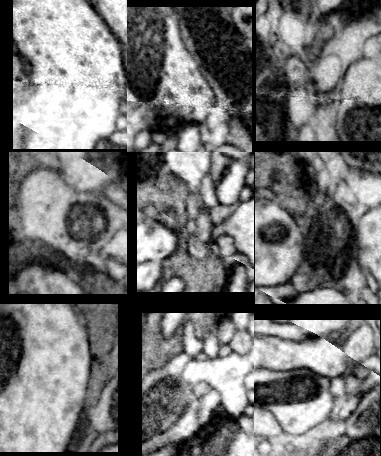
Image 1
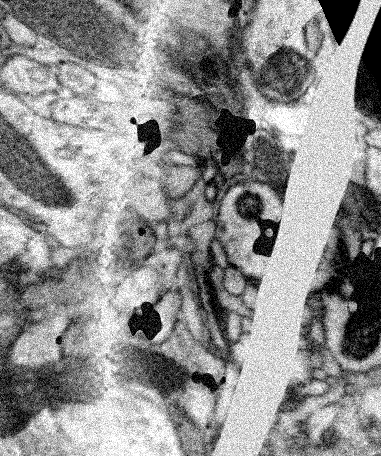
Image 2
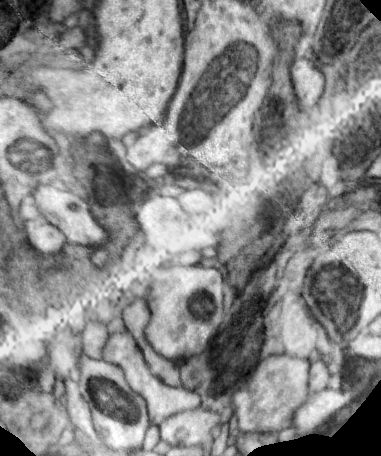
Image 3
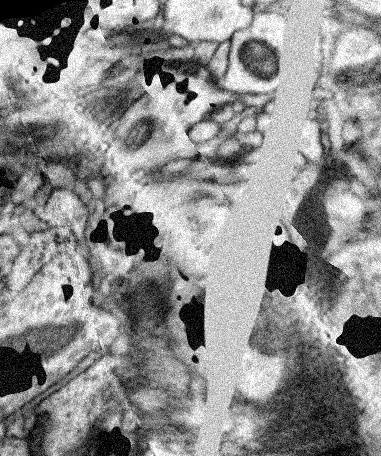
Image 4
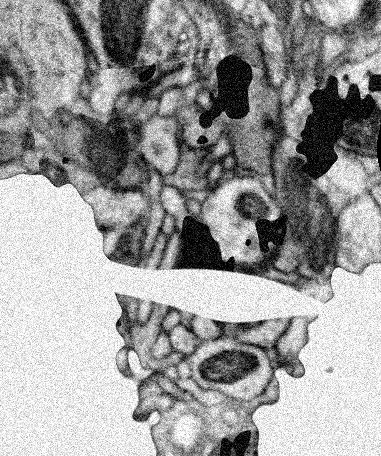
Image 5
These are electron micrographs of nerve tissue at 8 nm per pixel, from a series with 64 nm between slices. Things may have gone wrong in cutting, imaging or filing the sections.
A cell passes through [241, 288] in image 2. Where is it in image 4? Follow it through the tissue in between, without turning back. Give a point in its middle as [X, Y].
[201, 130]

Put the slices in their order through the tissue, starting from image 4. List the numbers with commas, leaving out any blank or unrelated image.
4, 2, 5, 3, 1

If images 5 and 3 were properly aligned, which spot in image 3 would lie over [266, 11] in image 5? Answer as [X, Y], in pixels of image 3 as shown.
[325, 171]

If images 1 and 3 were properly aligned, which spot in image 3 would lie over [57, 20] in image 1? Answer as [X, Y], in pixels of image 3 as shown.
[147, 24]

